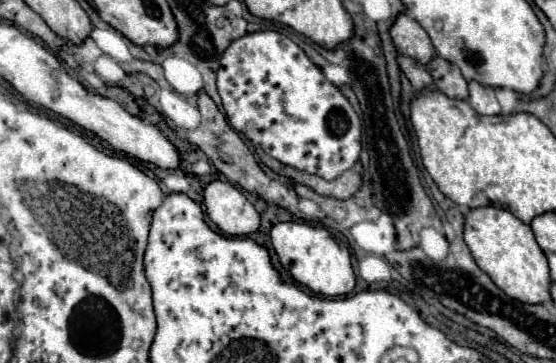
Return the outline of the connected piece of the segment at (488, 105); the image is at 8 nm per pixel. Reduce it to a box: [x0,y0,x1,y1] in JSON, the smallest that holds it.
[467,82,501,116]

